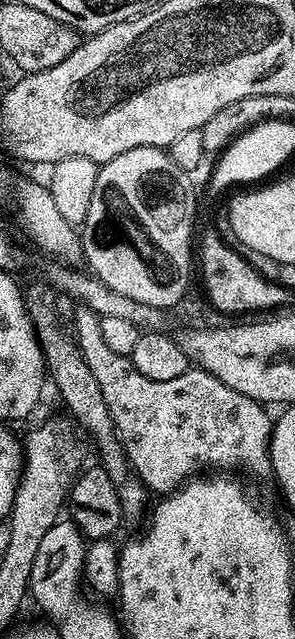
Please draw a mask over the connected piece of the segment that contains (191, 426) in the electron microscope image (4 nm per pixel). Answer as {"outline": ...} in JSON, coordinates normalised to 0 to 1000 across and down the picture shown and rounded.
{"outline":[[[264,480],[258,487],[241,520],[258,531],[261,545],[281,554],[281,567],[295,567],[308,585],[322,585],[336,610],[349,610],[349,629],[363,629],[363,642],[397,668],[397,682],[410,687],[441,734],[508,772],[597,770],[617,757],[658,750],[685,736],[786,736],[834,746],[908,746],[922,740],[912,682],[925,678],[925,664],[919,651],[912,657],[908,648],[898,646],[908,643],[888,634],[810,617],[810,610],[783,610],[783,604],[742,598],[742,592],[729,592],[712,582],[681,581],[664,573],[644,574],[637,582],[607,585],[607,592],[580,592],[569,598],[485,592],[485,585],[458,579],[441,559],[386,554],[349,535],[349,527],[336,523],[342,496],[305,482]]]}

